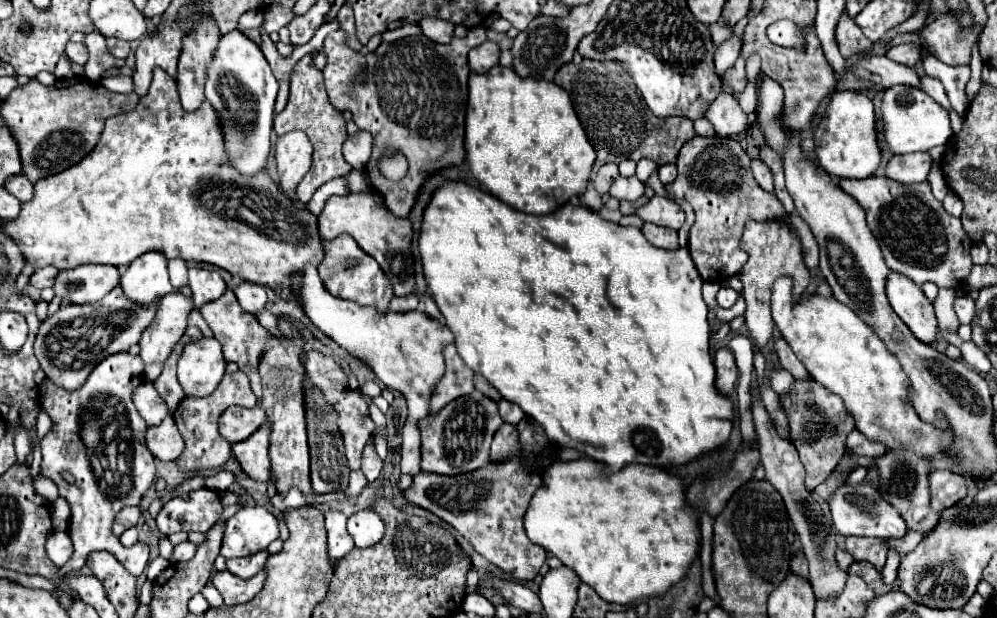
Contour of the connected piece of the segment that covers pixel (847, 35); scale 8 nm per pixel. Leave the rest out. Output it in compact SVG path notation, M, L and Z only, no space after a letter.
M842 13L840 19L838 19L836 43L838 43L838 49L844 55L844 59L850 59L854 55L866 53L872 47L868 43L868 39L862 35L862 31L856 27L854 19L850 19L846 13Z

